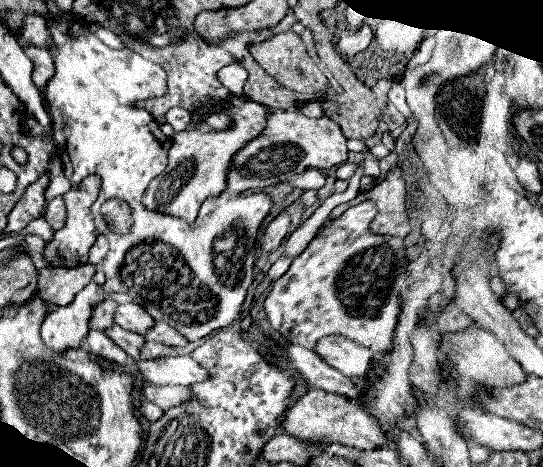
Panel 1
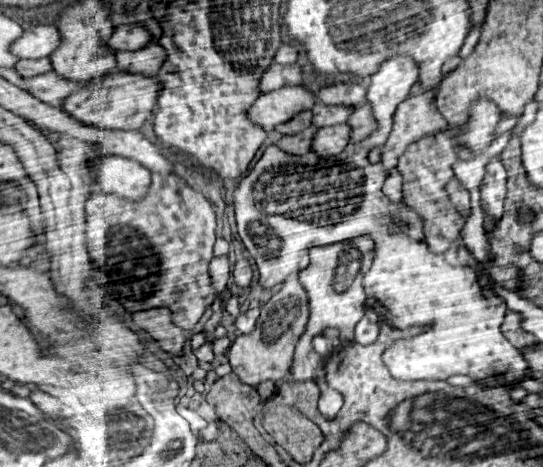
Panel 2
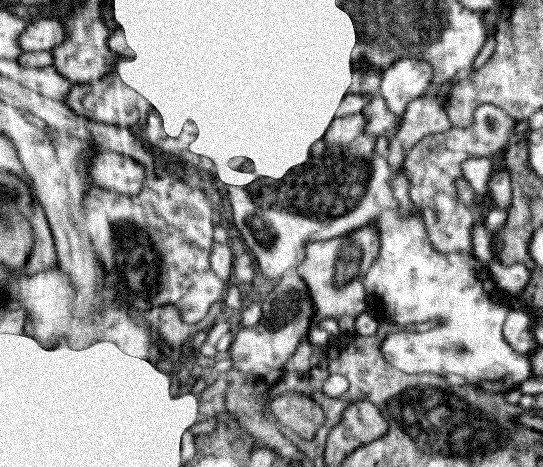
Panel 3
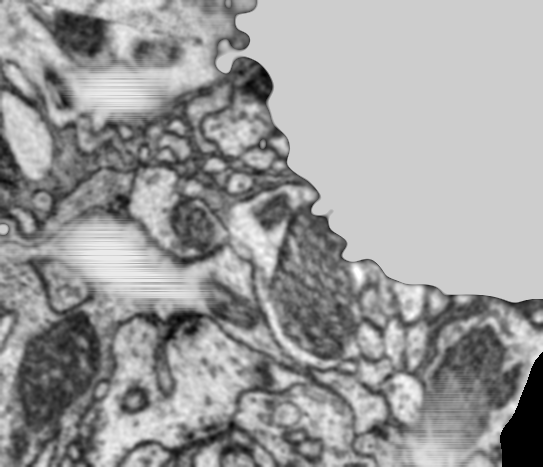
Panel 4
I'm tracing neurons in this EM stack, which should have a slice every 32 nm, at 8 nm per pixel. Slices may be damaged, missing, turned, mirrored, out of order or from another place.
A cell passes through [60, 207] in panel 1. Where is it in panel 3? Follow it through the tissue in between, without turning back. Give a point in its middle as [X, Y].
[466, 192]

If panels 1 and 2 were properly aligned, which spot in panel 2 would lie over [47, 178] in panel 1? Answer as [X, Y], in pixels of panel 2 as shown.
[486, 235]

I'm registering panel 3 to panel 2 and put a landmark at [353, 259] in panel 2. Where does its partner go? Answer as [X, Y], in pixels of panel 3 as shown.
[352, 258]

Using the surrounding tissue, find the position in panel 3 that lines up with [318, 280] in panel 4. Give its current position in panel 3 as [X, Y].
[295, 179]

